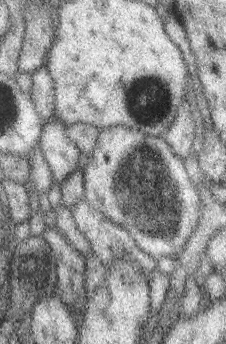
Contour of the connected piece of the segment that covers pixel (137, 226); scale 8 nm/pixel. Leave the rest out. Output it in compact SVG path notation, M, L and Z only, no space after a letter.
M112 126L104 128L98 131L98 135L96 135L96 143L94 143L94 147L92 147L90 152L87 154L87 158L88 161L86 166L81 170L81 172L84 198L86 202L90 204L90 208L101 213L108 221L119 225L122 229L125 229L128 232L128 235L132 238L132 241L134 241L135 247L139 251L142 251L146 256L158 259L160 257L177 257L180 255L188 237L190 237L190 234L199 222L199 208L201 201L199 200L199 195L194 184L191 183L186 175L183 160L176 157L176 155L171 152L168 145L164 143L163 138L161 136L147 136L141 131L127 127Z

